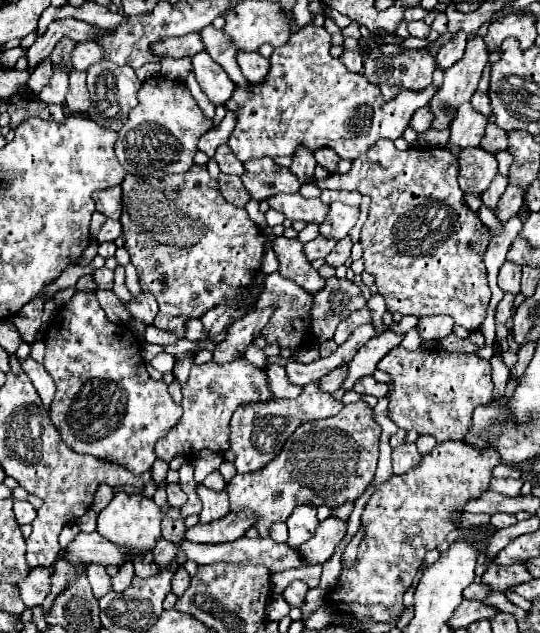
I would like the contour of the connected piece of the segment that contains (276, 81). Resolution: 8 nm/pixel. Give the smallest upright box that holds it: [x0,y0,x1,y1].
[225,24,435,162]

